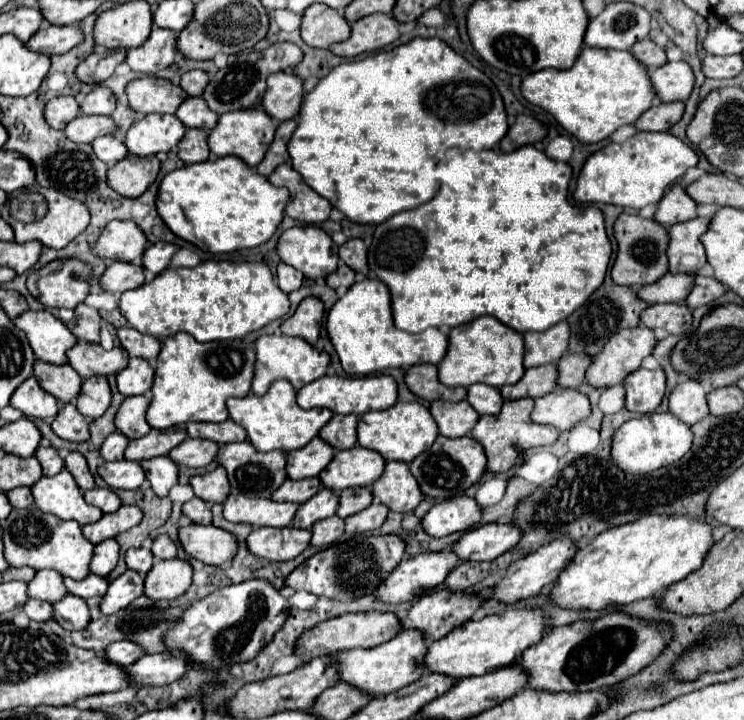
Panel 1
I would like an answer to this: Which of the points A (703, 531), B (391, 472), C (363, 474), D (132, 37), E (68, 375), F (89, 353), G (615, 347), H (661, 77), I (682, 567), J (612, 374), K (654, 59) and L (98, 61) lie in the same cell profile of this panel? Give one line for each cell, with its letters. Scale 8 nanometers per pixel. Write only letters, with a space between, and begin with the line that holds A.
A I
B
C
D
E
F
G J
H
K
L

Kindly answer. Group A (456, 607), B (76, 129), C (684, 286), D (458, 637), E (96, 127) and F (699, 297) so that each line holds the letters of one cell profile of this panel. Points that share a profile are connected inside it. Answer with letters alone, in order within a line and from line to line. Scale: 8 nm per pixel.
A
B E
C
D
F

